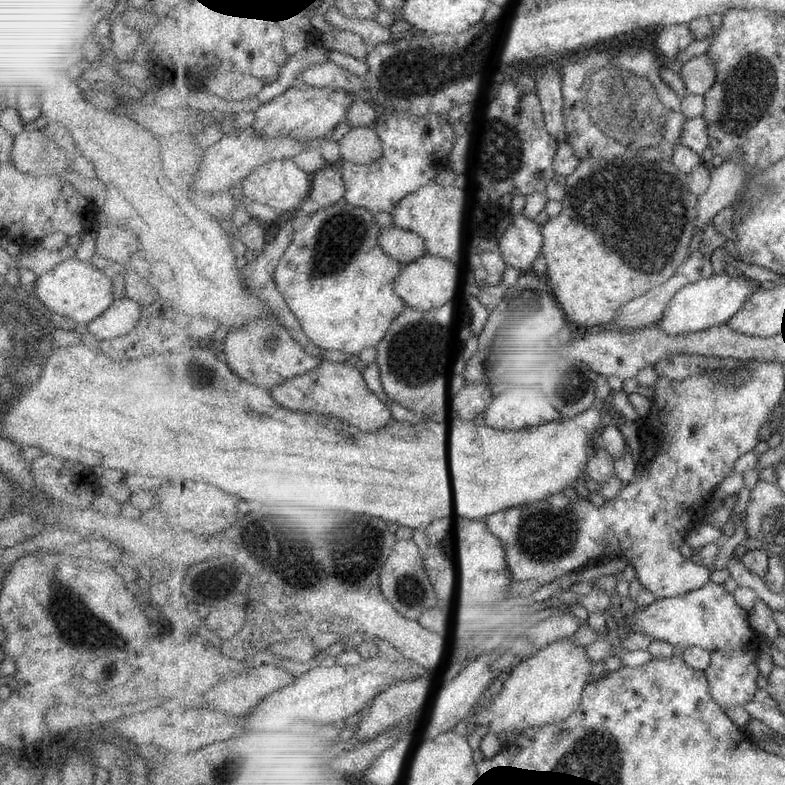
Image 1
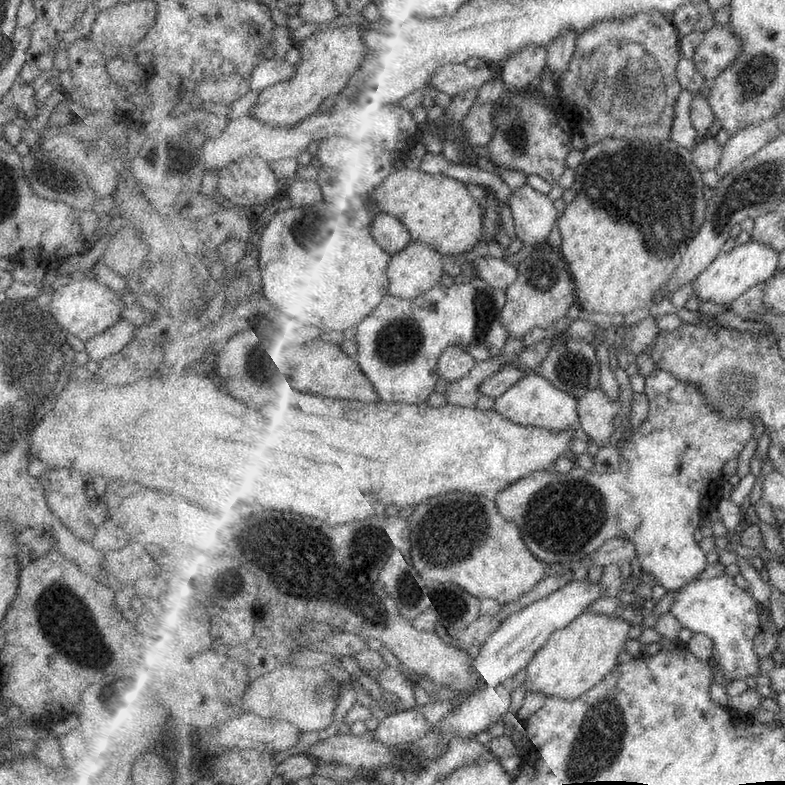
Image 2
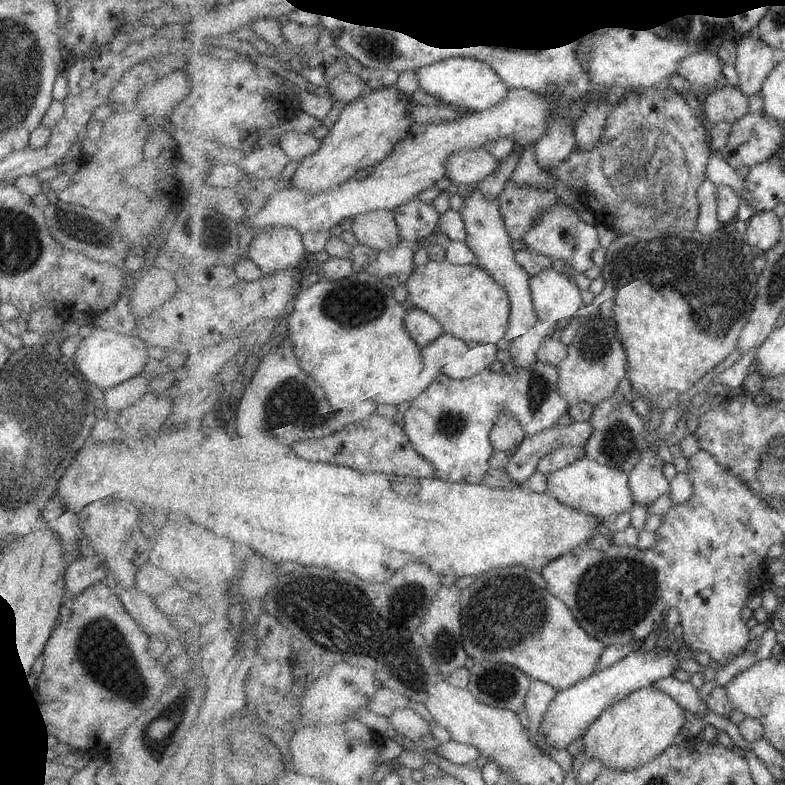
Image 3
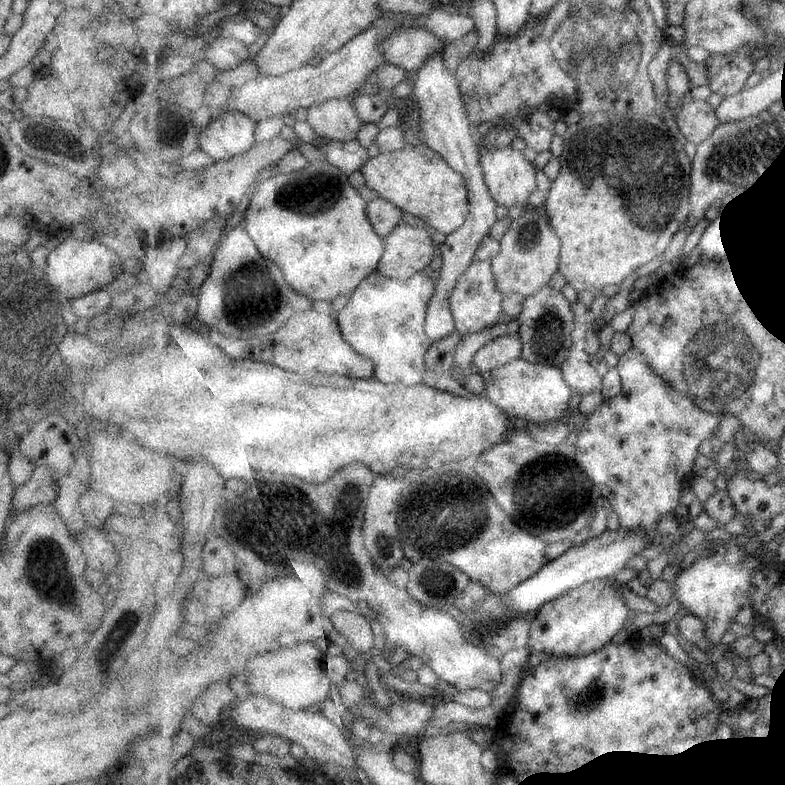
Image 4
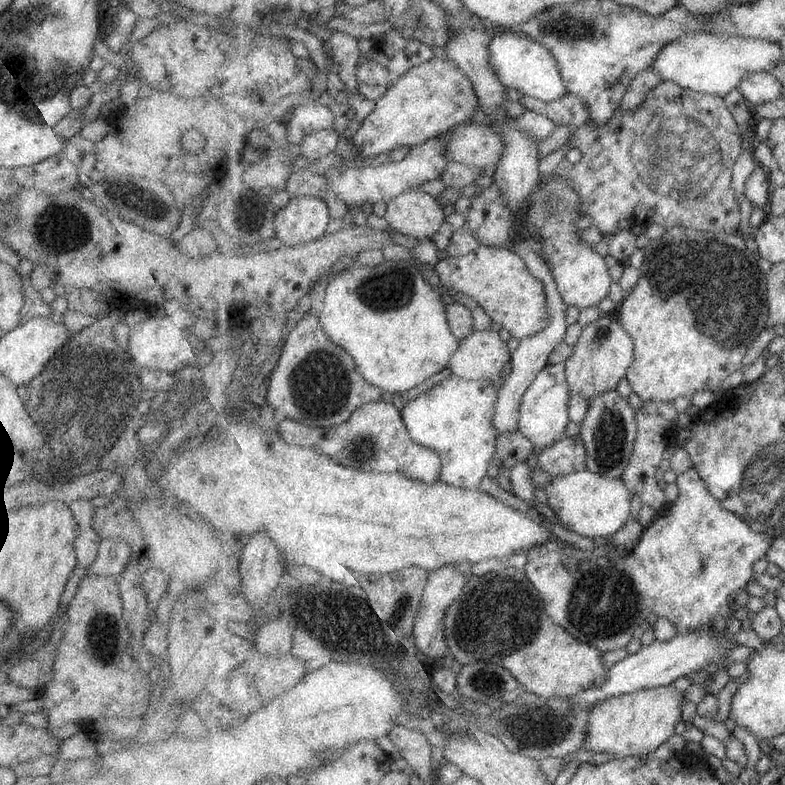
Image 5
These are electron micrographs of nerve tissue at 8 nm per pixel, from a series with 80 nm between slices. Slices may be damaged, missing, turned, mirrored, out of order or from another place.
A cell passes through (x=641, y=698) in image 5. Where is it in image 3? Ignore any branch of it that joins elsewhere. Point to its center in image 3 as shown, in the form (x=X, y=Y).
(x=641, y=727)

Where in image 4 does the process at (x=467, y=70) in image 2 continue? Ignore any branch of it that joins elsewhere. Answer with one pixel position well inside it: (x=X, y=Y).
(x=410, y=48)

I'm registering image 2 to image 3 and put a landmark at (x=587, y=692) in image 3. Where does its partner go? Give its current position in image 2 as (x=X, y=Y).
(x=538, y=614)

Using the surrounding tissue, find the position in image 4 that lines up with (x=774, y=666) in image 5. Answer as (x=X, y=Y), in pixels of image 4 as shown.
(x=725, y=545)

